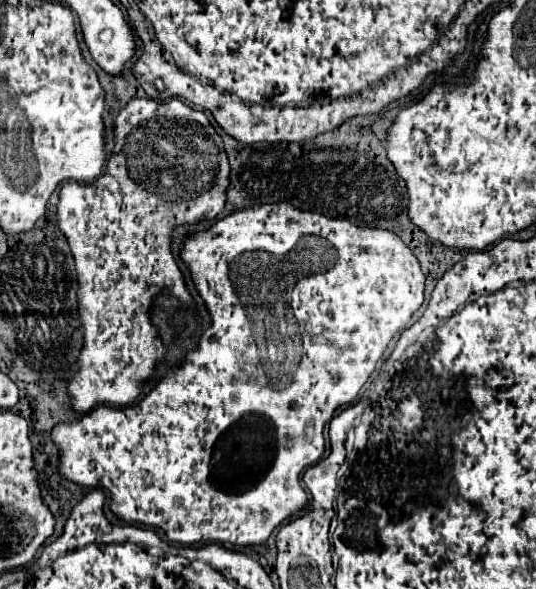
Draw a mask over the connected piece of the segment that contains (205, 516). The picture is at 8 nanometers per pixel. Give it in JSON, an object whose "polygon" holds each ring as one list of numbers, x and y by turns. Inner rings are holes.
{"polygon":[[286,201,270,203,270,205,252,205,252,207,236,209,236,211,232,211,230,215,226,215,224,219,212,223,208,229,196,231,196,233,188,235,186,241,184,241,184,245,180,247,180,259,186,263,186,267,188,267,188,271,190,271,190,277,192,277,192,281,194,281,194,285,196,285,196,291,198,291,200,297,204,299,204,305,206,305,206,309,208,309,208,313,210,313,210,327,204,329,204,333,200,335,196,347,184,355,184,361,182,361,180,365,170,367,168,373,162,377,162,381,160,381,140,403,136,403,136,405,132,405,132,407,122,407,122,409,120,409,120,407,114,409,114,407,110,407,110,405,98,405,98,407,94,407,90,413,82,415,78,421,58,423,56,427,52,427,52,441,54,441,54,445,58,447,58,457,60,457,58,473,60,473,64,479,68,479,68,481,74,481,74,483,80,483,80,485,86,485,86,487,100,487,100,489,102,489,102,485,104,485,104,489,110,493,110,509,112,509,112,513,114,513,118,519,122,519,122,521,126,521,126,523,130,523,130,521,132,521,132,523,140,523,140,525,146,525,146,527,160,527,160,529,168,535,170,541,184,543,184,545,194,545,194,543,202,543,202,541,206,541,206,543,232,543,232,545,260,545,260,543,264,543,264,541,272,535,272,531,274,531,284,519,288,519,288,517,296,515,298,511,306,509,308,497,306,497,304,489,302,489,300,475,302,475,302,471,304,471,306,467,318,463,320,457,324,455,324,449,326,449,324,427,326,427,326,423,332,419,332,415,334,415,334,411,336,411,338,407,355,401,359,391,368,379,380,372,380,367,376,365,376,363,378,363,378,359,384,355,388,343,391,342,390,339,392,339,400,329,406,327,406,323,412,319,412,315,414,315,414,313,422,307,422,303,424,303,424,281,426,281,426,277,424,277,424,273,422,273,422,269,420,269,418,259,412,255,412,251,408,249,408,245,406,245,396,233,392,233,392,231,388,231,388,229,380,229,380,227,358,227,358,225,350,223,348,219,330,219,330,217,324,217,324,215,320,215,320,213,316,213,316,211,302,211,302,209,296,209,292,203,286,203],[296,343,302,343,302,349,296,349]]}

